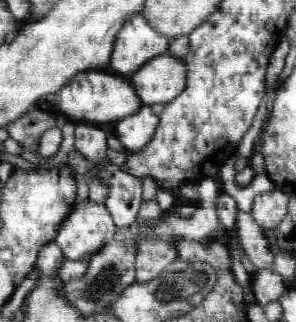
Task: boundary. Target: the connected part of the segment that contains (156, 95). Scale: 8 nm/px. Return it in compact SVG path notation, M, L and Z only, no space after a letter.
M157 55L131 74L131 85L143 105L165 105L185 89L187 70L181 57Z

